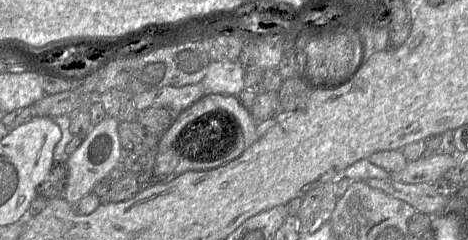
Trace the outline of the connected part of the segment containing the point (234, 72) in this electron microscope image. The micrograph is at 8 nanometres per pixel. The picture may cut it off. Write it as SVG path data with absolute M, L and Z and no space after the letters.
M238 60L211 61L201 81L207 94L238 95L244 88L245 68Z

